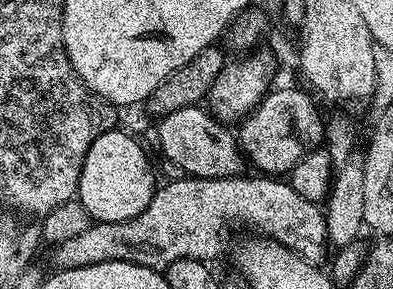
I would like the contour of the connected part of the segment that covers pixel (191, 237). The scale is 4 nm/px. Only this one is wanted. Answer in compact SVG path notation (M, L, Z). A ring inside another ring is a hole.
M231 176L228 180L199 180L180 178L156 189L151 202L135 218L123 222L93 222L83 234L64 242L52 245L48 249L53 259L53 268L57 270L75 270L83 266L99 266L99 262L131 262L135 266L147 266L164 270L179 258L195 258L213 262L221 246L221 227L228 220L247 220L258 224L270 239L277 240L289 248L296 256L304 258L308 264L324 265L325 251L331 248L326 224L326 213L318 205L307 202L294 190L292 183L281 178L259 178L247 180L245 176Z

